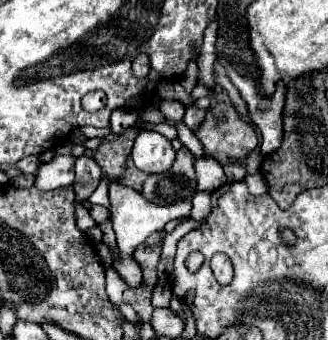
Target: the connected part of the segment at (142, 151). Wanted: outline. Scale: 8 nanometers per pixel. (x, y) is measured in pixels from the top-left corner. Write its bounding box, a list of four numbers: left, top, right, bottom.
[131,131,175,173]

